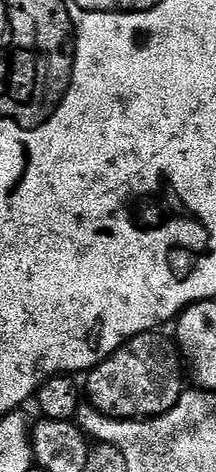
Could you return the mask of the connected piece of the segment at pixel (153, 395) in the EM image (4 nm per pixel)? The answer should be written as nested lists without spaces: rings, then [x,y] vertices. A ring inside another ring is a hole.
[[[163,332],[143,333],[127,341],[114,355],[110,355],[102,363],[98,363],[86,374],[86,397],[91,408],[99,409],[107,417],[117,417],[123,421],[142,421],[149,417],[161,417],[169,413],[178,403],[178,399],[186,392],[186,368],[177,343],[171,336],[163,337]]]

